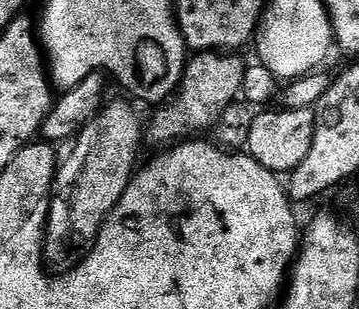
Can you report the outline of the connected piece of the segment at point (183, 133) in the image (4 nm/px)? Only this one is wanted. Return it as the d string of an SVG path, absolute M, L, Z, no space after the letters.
M198 51L189 58L186 70L182 72L182 81L178 85L176 96L157 106L158 109L145 126L144 141L149 145L170 147L195 135L213 130L214 124L224 115L229 105L239 100L247 62L238 55L219 55L214 51Z

